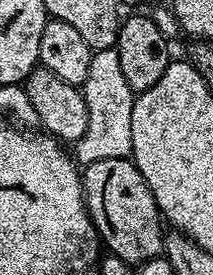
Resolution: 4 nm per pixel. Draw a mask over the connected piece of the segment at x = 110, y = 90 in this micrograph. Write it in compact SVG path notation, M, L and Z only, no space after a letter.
M114 48L91 55L88 78L80 87L88 106L88 130L84 130L84 138L76 145L77 163L85 166L92 162L104 162L104 158L129 157L132 150L132 110L125 103L122 105L124 85L118 71L118 54Z

